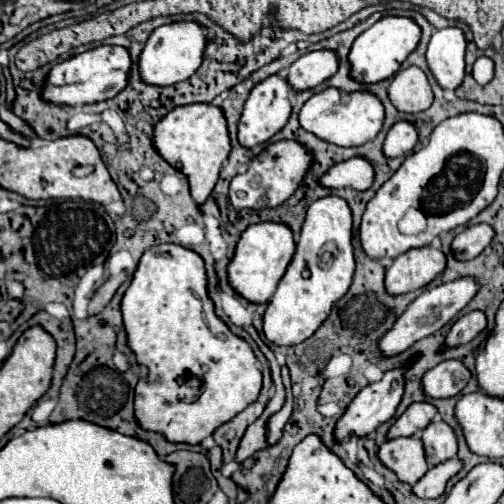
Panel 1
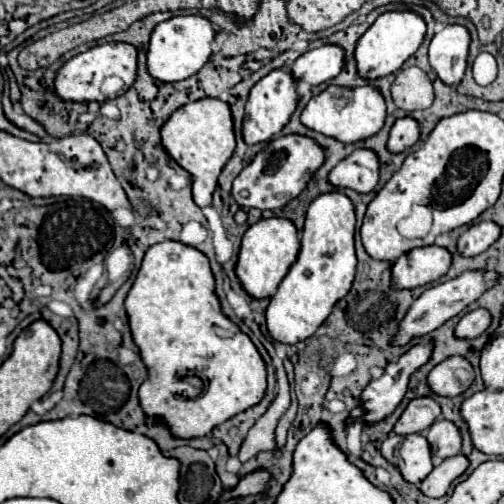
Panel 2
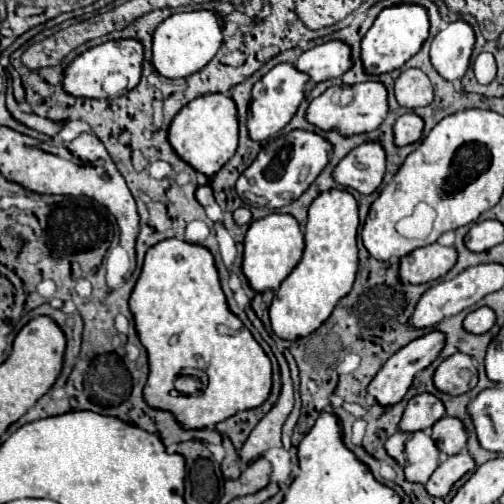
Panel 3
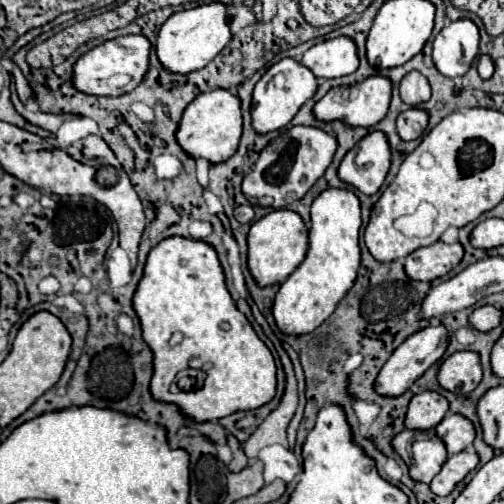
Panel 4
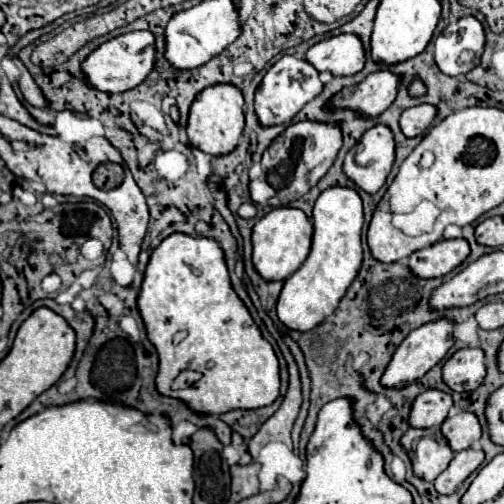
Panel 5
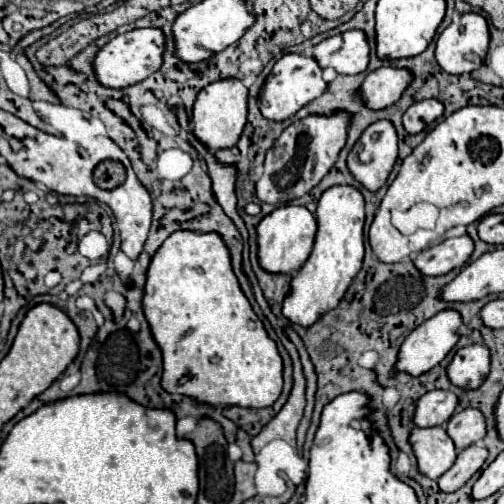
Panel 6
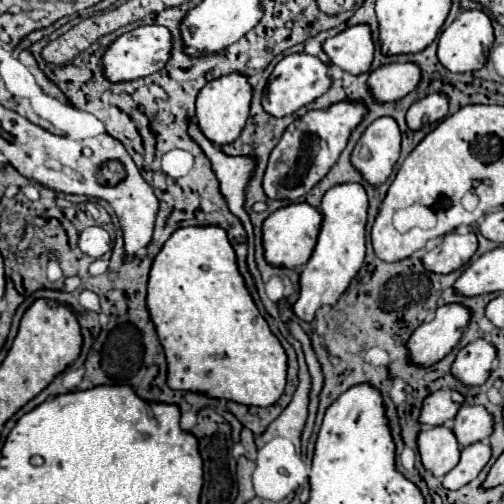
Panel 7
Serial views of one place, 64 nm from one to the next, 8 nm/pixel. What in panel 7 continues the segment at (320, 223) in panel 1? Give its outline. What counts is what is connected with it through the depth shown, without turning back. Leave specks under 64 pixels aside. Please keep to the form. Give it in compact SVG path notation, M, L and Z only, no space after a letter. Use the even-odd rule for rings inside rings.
M338 184L332 186L320 208L324 220L318 236L318 244L300 274L300 298L294 304L294 314L302 320L314 320L314 314L324 304L336 304L344 294L352 278L358 274L366 252L366 218L368 218L368 196L362 184Z

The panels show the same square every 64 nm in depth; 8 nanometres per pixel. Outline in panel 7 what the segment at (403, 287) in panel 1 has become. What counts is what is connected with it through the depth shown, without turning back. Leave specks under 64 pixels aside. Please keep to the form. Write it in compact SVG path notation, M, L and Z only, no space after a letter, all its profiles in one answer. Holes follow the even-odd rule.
M450 232L444 236L444 240L430 252L422 256L424 266L430 272L436 274L450 274L470 262L478 248L478 238L474 232L468 234L456 234Z

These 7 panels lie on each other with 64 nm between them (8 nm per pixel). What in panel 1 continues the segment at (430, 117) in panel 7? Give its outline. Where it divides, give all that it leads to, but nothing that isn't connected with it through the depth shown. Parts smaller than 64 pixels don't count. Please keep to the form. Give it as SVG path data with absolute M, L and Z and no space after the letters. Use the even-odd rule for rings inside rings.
M400 120L390 128L388 140L384 140L384 154L390 158L404 156L416 146L416 142L418 142L416 126L412 122Z

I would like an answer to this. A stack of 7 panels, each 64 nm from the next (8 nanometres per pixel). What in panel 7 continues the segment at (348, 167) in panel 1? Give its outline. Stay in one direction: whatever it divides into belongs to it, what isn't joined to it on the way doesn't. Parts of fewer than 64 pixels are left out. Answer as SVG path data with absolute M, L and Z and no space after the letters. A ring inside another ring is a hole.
M394 118L374 120L352 152L352 164L372 184L380 186L390 176L400 156L402 134Z

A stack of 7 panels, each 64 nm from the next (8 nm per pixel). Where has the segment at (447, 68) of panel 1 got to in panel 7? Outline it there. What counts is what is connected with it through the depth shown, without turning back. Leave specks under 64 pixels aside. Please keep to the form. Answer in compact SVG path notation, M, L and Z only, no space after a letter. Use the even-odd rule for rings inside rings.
M464 10L442 32L438 40L438 60L450 72L474 72L488 62L488 52L492 46L494 46L494 28L488 14L484 14L482 10Z

